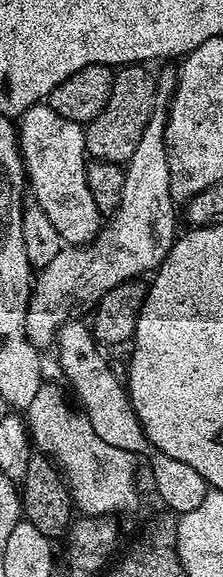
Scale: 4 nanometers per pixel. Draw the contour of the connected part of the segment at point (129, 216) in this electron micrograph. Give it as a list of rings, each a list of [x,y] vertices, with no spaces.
[[[169,66],[155,76],[157,96],[153,100],[153,113],[147,122],[147,130],[143,130],[143,138],[139,138],[139,146],[135,146],[135,154],[131,154],[129,163],[124,165],[125,181],[123,182],[122,201],[113,216],[104,221],[103,227],[97,236],[87,244],[80,246],[65,246],[61,252],[55,255],[45,268],[36,273],[31,284],[29,297],[29,309],[27,310],[25,328],[26,338],[34,347],[45,350],[52,345],[57,338],[58,328],[74,315],[73,308],[80,304],[95,306],[115,286],[119,286],[128,280],[136,280],[152,273],[167,258],[174,240],[179,235],[177,228],[177,216],[179,220],[179,208],[171,198],[171,178],[167,166],[167,146],[165,145],[165,117],[170,100],[173,99],[173,91],[177,88],[176,71]]]

